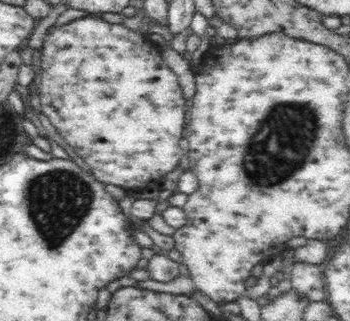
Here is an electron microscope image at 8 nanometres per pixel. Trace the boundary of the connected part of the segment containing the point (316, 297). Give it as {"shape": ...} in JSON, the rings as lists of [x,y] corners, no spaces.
{"shape":[[[295,262],[291,267],[289,279],[291,279],[292,288],[309,302],[327,301],[328,293],[321,266]]]}

